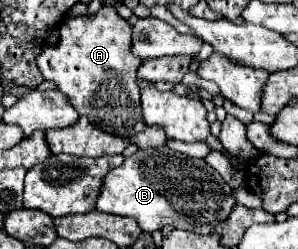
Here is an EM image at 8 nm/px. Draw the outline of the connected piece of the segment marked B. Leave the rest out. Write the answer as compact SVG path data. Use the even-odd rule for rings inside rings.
M167 147L137 151L123 165L107 173L97 209L103 213L135 217L145 233L153 233L165 225L187 229L193 233L211 233L237 205L233 187L207 165Z

